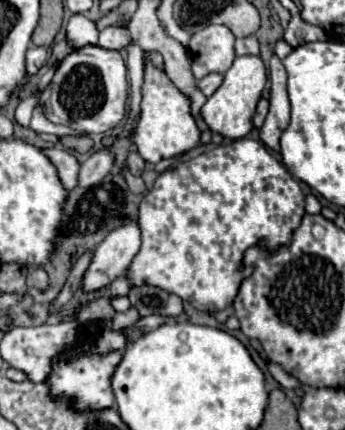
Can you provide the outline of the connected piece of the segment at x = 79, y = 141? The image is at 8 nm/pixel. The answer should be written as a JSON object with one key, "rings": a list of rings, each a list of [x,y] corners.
{"rings":[[[66,136],[62,140],[62,146],[64,148],[72,148],[72,150],[84,154],[84,152],[92,150],[92,138],[88,138],[88,136]]]}

